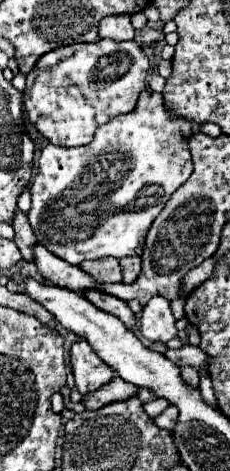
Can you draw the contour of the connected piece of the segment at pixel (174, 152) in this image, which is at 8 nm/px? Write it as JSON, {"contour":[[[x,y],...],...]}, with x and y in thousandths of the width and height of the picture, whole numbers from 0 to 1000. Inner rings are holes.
{"contour":[[[626,191],[591,234],[435,268],[391,306],[339,314],[200,306],[165,340],[165,369],[130,395],[122,467],[157,510],[322,565],[452,544],[609,544],[652,476],[748,408],[835,369],[826,318],[800,301],[826,285],[817,255],[730,251],[704,200]],[[461,323],[504,335],[548,331],[557,348],[574,348],[557,369],[530,374],[530,361],[478,357],[478,348],[443,340]],[[496,382],[530,386],[496,391]]]}

